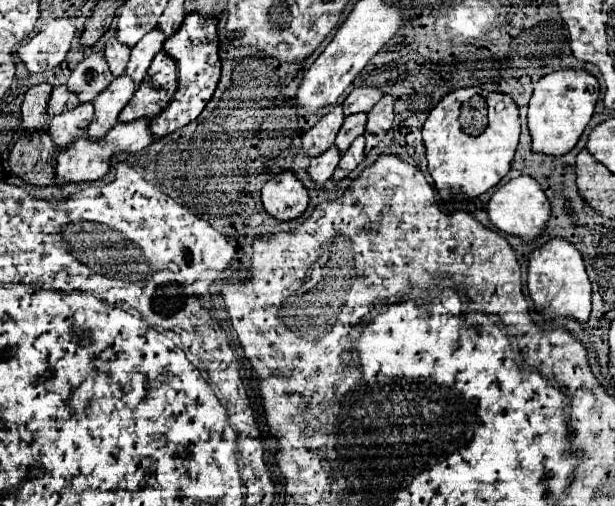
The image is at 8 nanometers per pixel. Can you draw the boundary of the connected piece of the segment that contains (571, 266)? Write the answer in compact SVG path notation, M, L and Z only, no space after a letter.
M551 239L529 255L527 287L535 311L543 313L545 319L569 317L579 323L587 323L591 313L591 283L579 251L567 239Z

